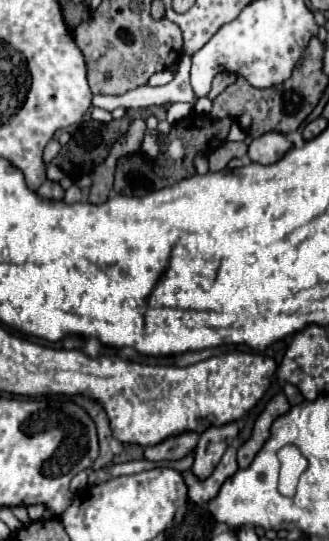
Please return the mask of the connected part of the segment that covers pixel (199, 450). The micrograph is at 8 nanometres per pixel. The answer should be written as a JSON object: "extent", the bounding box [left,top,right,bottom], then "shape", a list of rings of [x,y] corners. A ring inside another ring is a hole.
{"extent":[192,422,238,480],"shape":[[[230,422],[220,428],[212,426],[200,434],[200,440],[196,446],[196,458],[194,458],[194,466],[192,466],[192,474],[198,480],[206,480],[214,472],[224,450],[228,448],[230,436],[238,436],[236,422]]]}

